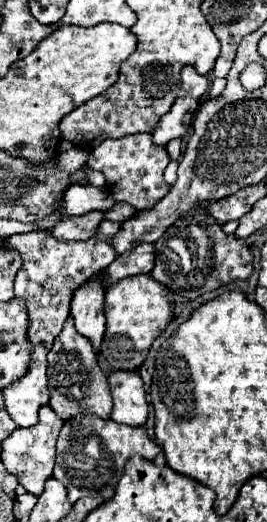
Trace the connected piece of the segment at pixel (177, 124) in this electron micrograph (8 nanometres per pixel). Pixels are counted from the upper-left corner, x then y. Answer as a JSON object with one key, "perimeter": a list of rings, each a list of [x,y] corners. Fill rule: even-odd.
{"perimeter":[[[185,66],[184,71],[180,71],[180,81],[182,85],[172,109],[152,131],[152,141],[162,147],[166,147],[172,139],[182,139],[190,131],[192,117],[210,87],[207,77],[198,75],[192,66]]]}

